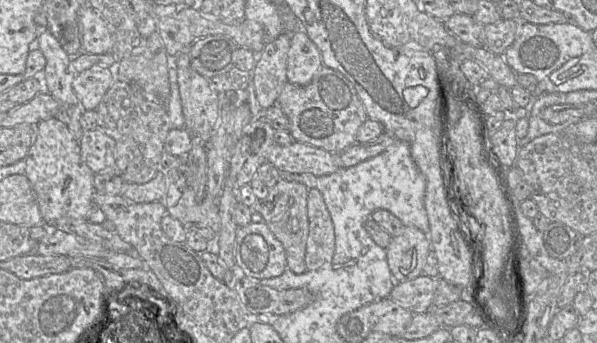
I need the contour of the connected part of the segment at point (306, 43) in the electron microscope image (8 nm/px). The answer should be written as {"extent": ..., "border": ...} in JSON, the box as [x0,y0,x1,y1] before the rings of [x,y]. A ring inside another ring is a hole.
{"extent":[287,27,323,85],"border":[[[302,27],[291,34],[290,42],[287,59],[288,81],[306,85],[323,66],[321,53]]]}

